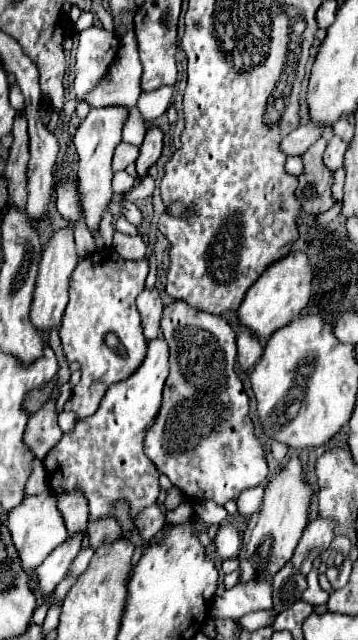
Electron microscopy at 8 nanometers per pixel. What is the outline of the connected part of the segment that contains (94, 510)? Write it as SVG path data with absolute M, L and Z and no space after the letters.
M164 338L148 342L148 352L142 366L122 382L116 382L104 394L98 410L78 420L76 426L46 454L44 466L54 492L78 490L88 500L88 522L114 514L116 502L130 506L128 514L134 520L138 512L152 506L160 494L160 472L144 454L144 432L152 426L152 416L160 410L162 388L168 376L168 344Z

